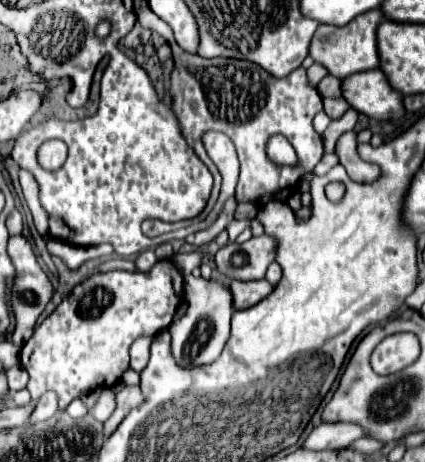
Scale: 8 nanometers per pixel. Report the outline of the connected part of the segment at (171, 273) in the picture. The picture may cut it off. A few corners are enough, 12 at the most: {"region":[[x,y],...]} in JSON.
{"region":[[172,262],[90,276],[20,350],[32,400],[110,388],[182,302]]}

